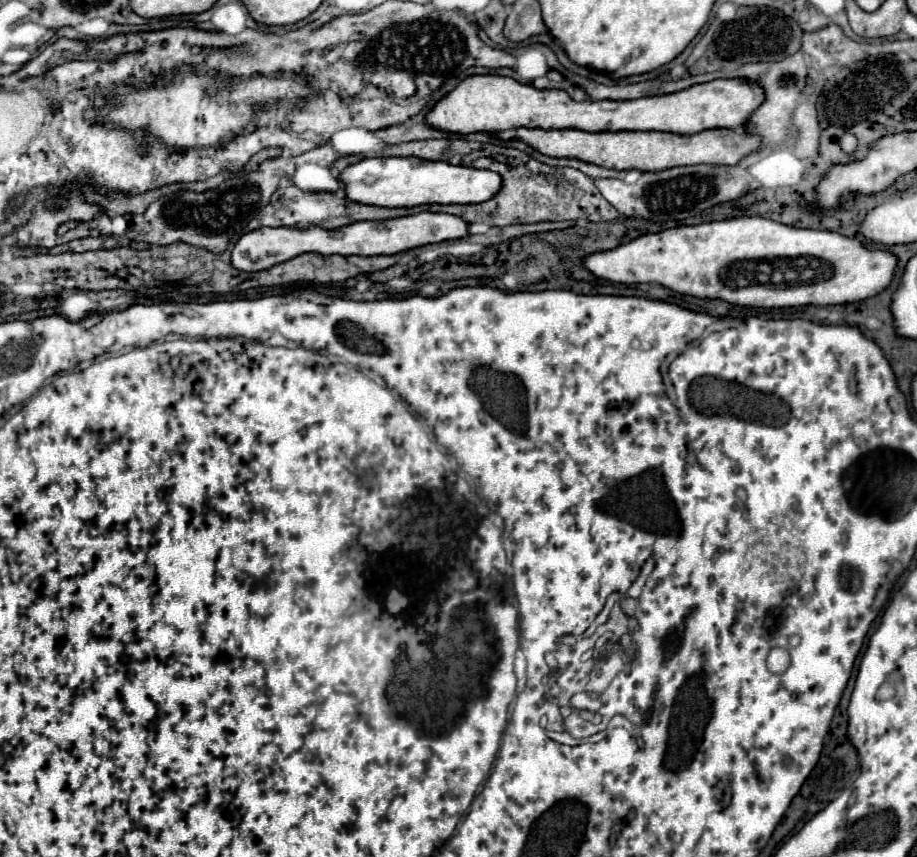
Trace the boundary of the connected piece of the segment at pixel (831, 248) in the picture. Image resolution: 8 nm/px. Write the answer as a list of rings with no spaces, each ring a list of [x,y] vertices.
[[[736,217],[726,221],[674,227],[652,235],[640,235],[616,249],[598,251],[584,257],[584,267],[598,279],[612,283],[658,283],[680,295],[698,299],[722,299],[742,307],[802,307],[802,305],[842,305],[864,301],[884,291],[894,275],[896,257],[886,251],[870,251],[860,241],[814,229],[796,229],[764,217]]]

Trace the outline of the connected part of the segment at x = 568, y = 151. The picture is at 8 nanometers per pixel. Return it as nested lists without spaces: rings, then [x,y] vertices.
[[[518,129],[518,139],[534,147],[536,151],[550,157],[572,157],[586,163],[594,163],[608,169],[640,169],[640,171],[664,171],[678,165],[716,163],[716,165],[738,165],[746,155],[758,151],[762,145],[760,135],[744,133],[738,129],[714,129],[700,131],[698,135],[670,135],[656,131],[618,131],[618,133],[588,133],[578,129]]]

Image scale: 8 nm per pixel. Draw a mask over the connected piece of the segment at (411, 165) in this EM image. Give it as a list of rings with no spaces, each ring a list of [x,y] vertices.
[[[378,157],[362,159],[344,169],[340,175],[348,199],[378,207],[416,207],[432,203],[482,203],[502,189],[502,177],[488,169],[454,167],[442,161],[426,161],[418,157]]]

